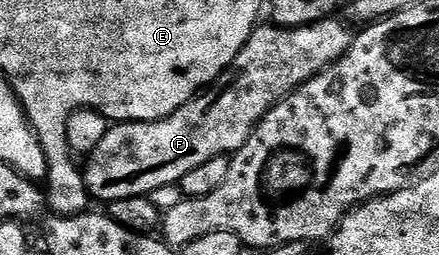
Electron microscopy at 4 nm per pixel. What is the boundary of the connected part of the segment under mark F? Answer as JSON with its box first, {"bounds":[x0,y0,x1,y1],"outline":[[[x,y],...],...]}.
{"bounds":[83,19,355,203],"outline":[[[326,19],[294,29],[272,23],[258,24],[247,39],[243,51],[235,55],[235,59],[222,71],[221,76],[208,89],[179,107],[179,111],[158,121],[123,121],[114,124],[107,135],[103,135],[99,147],[88,154],[86,161],[89,162],[83,165],[85,186],[89,189],[90,198],[94,202],[105,201],[104,203],[145,199],[159,187],[180,183],[187,171],[207,163],[207,159],[236,153],[243,147],[243,143],[247,143],[255,127],[283,98],[319,75],[328,65],[335,64],[348,51],[355,36],[354,30],[349,30],[343,22],[337,20]]]}

